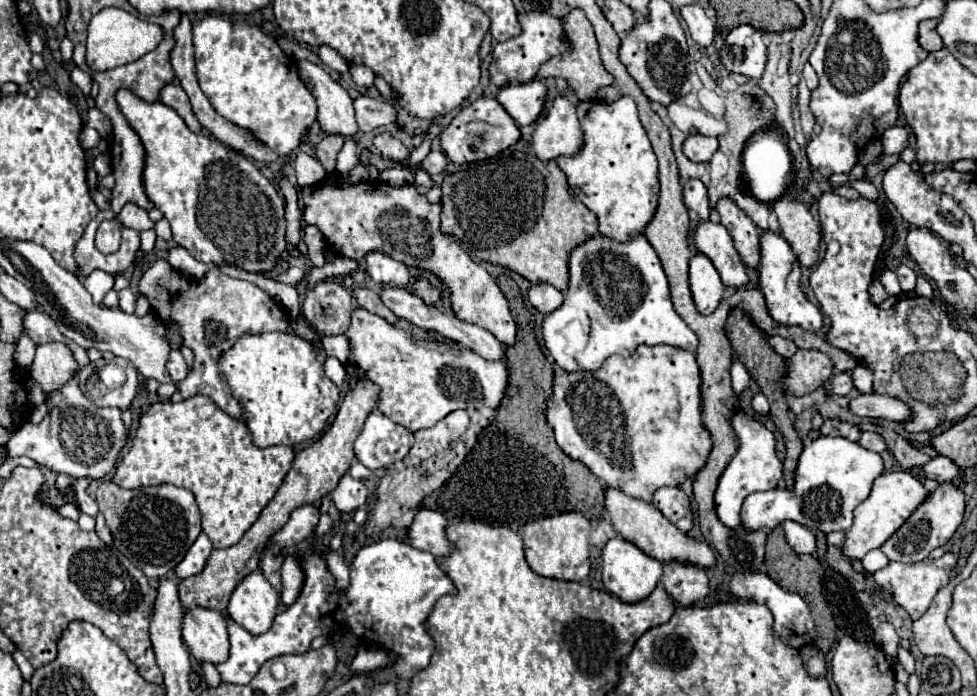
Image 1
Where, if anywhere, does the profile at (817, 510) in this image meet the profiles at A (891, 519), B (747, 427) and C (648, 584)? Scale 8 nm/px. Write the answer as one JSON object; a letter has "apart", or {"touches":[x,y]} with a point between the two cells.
{"A":{"touches":[863,500]},"B":{"touches":[751,494]},"C":"apart"}

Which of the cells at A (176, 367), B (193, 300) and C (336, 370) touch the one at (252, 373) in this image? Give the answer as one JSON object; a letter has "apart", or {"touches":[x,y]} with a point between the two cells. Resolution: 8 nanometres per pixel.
{"A":"apart","B":{"touches":[230,349]},"C":{"touches":[328,377]}}

